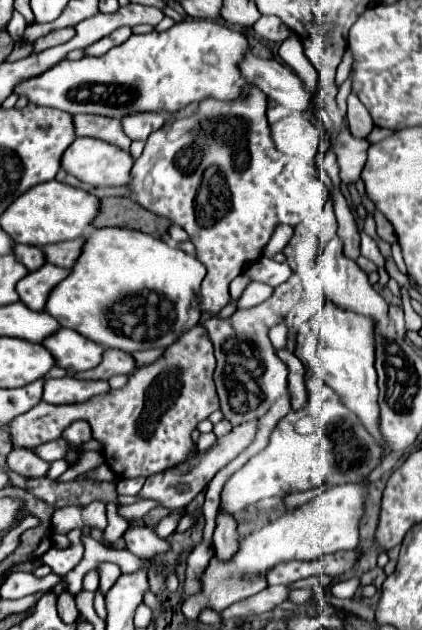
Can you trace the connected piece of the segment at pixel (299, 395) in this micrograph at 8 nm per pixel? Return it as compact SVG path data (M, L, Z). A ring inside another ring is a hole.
M285 348L277 352L281 356L281 360L289 366L289 394L291 394L291 406L293 410L299 410L307 404L307 388L305 388L305 366L301 364L301 360L287 352Z

